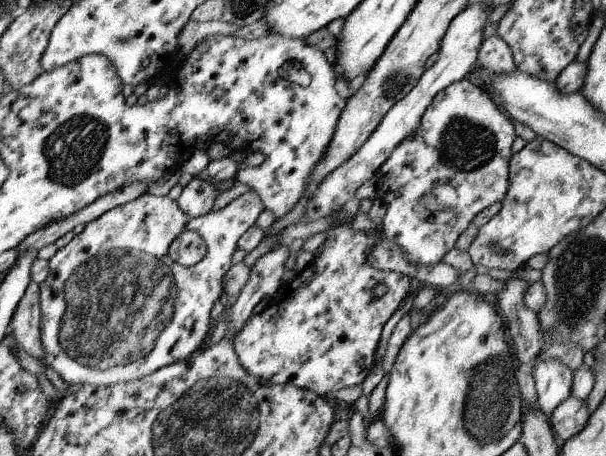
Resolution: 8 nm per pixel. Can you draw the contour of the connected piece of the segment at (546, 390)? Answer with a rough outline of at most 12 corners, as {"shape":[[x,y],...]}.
{"shape":[[541,357],[533,369],[537,406],[549,419],[571,396],[566,359]]}

